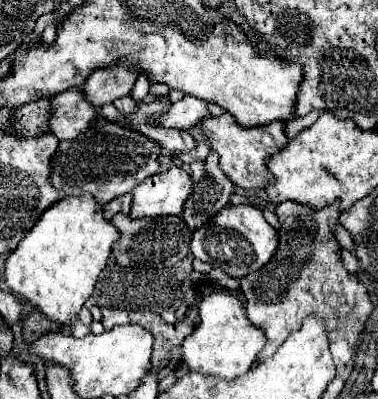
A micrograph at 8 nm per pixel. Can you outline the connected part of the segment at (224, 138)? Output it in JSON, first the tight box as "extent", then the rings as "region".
{"extent":[201,113,287,189],"region":[[[221,113],[217,117],[205,117],[201,121],[201,133],[209,141],[209,147],[219,155],[219,165],[223,173],[243,189],[265,189],[273,183],[271,173],[265,167],[265,159],[273,153],[279,153],[287,145],[287,137],[283,133],[283,123],[275,121],[269,125],[259,125],[251,129],[243,129],[235,123],[233,115]]]}

